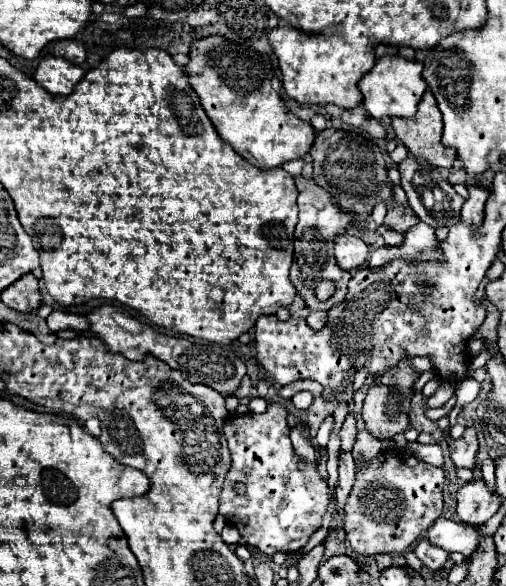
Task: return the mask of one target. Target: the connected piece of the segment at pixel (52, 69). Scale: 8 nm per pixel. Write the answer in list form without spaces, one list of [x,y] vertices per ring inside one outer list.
[[[44,56],[36,68],[34,80],[44,86],[50,94],[70,94],[74,86],[84,76],[82,68],[76,68],[76,64],[68,64],[68,60],[60,60],[58,56]]]

